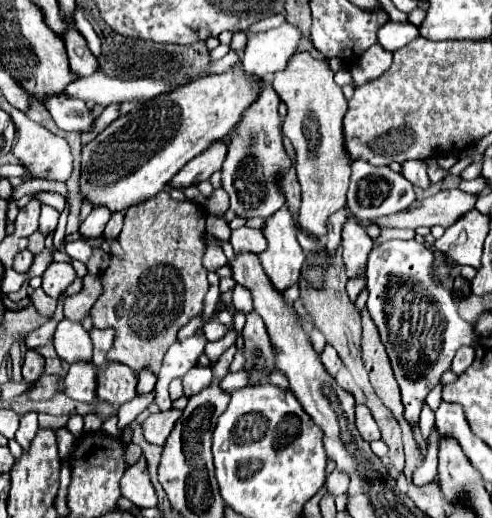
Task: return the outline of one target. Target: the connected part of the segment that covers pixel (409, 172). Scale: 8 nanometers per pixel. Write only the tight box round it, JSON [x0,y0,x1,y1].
[401,161,429,189]

